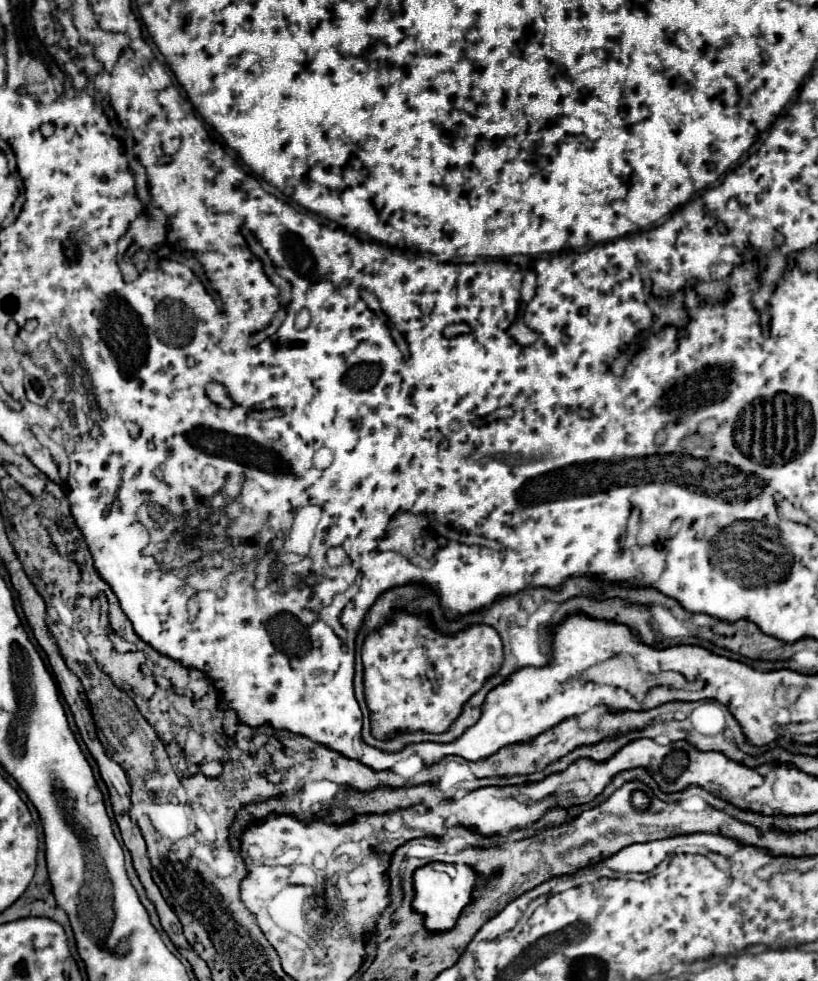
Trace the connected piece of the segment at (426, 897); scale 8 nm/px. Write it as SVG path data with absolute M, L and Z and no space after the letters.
M425 865L413 871L415 897L411 909L423 915L423 925L431 933L445 933L455 927L463 909L473 901L475 879L471 877L471 867L455 865L455 869L427 869Z

